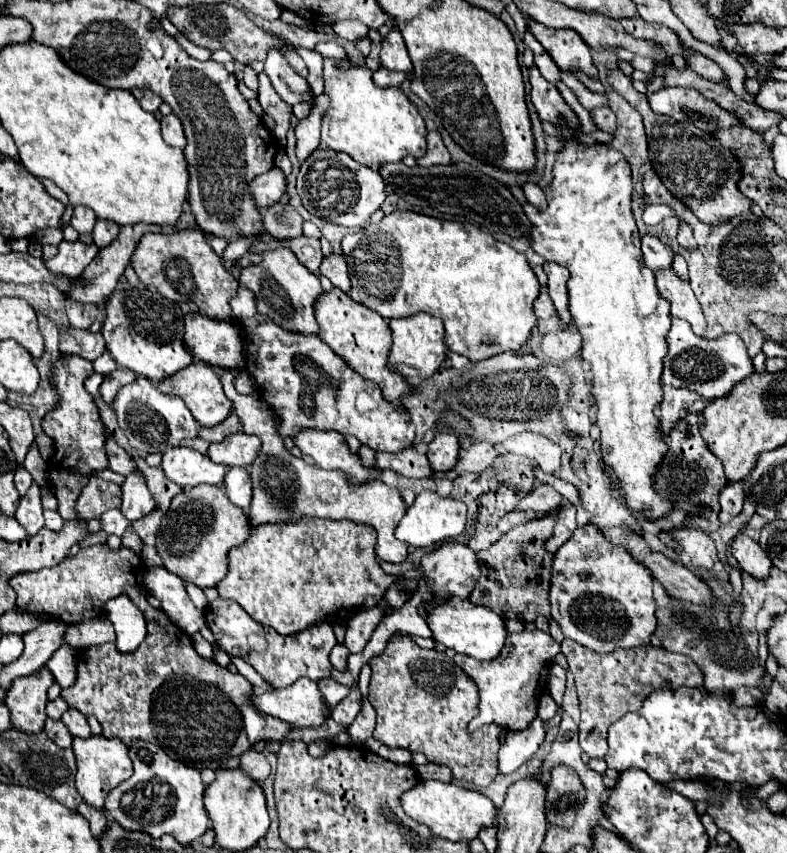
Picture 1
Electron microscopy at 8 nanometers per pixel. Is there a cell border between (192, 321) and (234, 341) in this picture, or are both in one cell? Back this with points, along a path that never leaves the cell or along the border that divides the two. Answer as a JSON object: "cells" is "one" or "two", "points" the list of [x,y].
{"cells":"one","points":[[213,331]]}

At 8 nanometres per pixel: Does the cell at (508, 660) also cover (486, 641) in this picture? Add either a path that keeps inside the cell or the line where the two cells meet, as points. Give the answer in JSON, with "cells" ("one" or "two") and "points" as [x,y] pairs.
{"cells":"two","points":[[457,653],[465,654],[467,657],[472,657],[479,661],[494,661],[502,653],[502,650],[506,645],[507,637],[509,637],[509,634]]}

